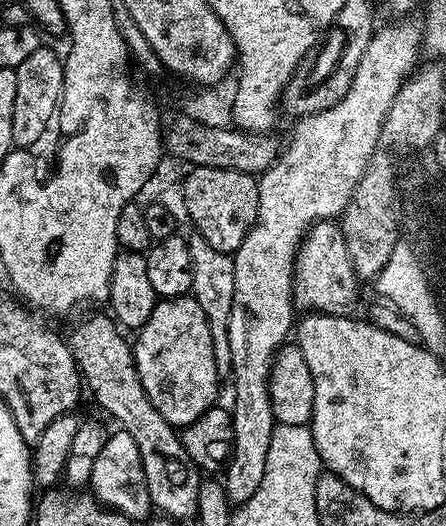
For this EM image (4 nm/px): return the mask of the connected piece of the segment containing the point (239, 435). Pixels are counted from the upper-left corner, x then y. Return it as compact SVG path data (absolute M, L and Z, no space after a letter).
M399 17L396 23L388 27L380 26L374 32L364 56L361 57L359 71L353 77L349 93L337 101L329 109L321 113L307 115L295 124L295 132L291 135L291 144L282 148L278 161L258 176L259 204L257 205L257 221L253 229L241 241L239 248L233 253L235 272L233 273L233 309L229 313L229 357L231 358L230 378L235 379L235 400L229 403L231 412L231 458L226 464L227 497L232 504L244 503L253 493L257 493L257 485L261 485L261 477L265 477L265 457L269 457L269 441L273 441L276 429L275 414L271 404L269 383L271 382L271 364L279 348L288 342L287 330L292 330L291 280L295 277L295 254L304 235L320 221L331 221L342 216L343 210L351 199L356 185L365 173L367 163L380 146L379 134L383 123L387 120L389 109L397 97L397 93L416 70L421 48L423 46L423 28L418 18Z

